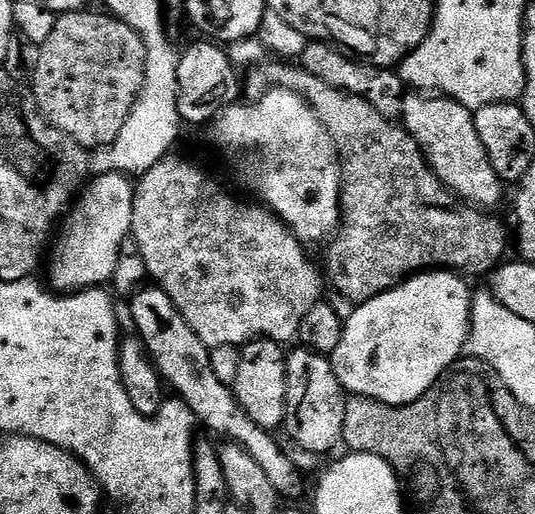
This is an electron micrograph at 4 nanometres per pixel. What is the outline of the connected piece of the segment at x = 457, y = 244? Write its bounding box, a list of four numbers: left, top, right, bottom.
[248,62,506,305]

